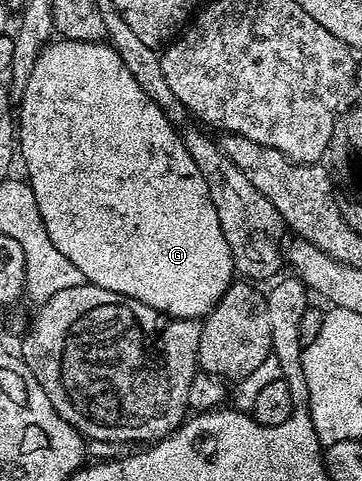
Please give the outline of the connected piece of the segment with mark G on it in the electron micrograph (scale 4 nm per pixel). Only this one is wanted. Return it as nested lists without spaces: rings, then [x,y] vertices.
[[[65,38],[51,40],[43,47],[29,75],[22,101],[17,106],[17,154],[21,162],[23,158],[23,166],[27,169],[25,178],[31,183],[33,196],[37,196],[37,208],[41,212],[41,220],[45,220],[45,232],[49,232],[49,240],[57,244],[57,252],[61,252],[61,256],[81,268],[84,279],[90,285],[141,300],[141,304],[149,304],[149,308],[169,314],[172,318],[196,320],[206,318],[217,300],[221,300],[223,293],[230,288],[237,274],[234,258],[221,230],[217,210],[210,200],[209,187],[201,169],[186,150],[177,126],[166,118],[158,104],[145,96],[145,92],[133,80],[132,73],[125,68],[121,56],[106,41],[78,42]]]

